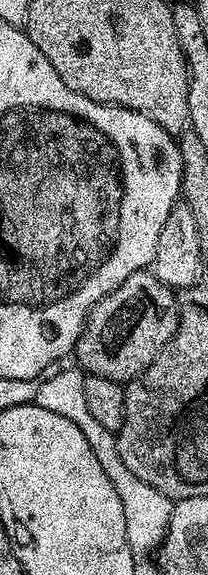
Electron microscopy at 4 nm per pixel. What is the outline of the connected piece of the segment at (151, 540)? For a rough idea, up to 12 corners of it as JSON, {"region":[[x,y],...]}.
{"region":[[72,366],[39,380],[33,403],[69,418],[109,474],[136,558],[163,543],[173,501],[141,482],[85,403]]}

